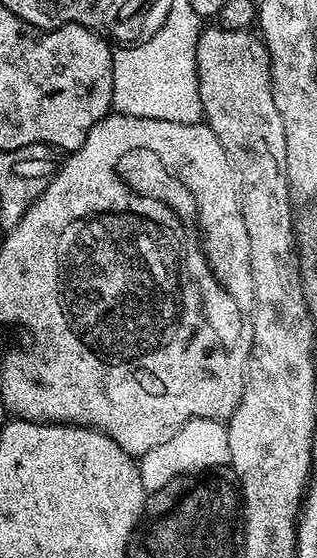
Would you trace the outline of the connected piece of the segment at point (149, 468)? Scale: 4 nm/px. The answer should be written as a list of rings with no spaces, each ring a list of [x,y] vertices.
[[[191,419],[181,429],[177,429],[177,433],[173,433],[165,445],[149,449],[149,453],[138,460],[138,465],[143,488],[150,493],[185,475],[226,468],[230,461],[226,426],[218,419]]]

